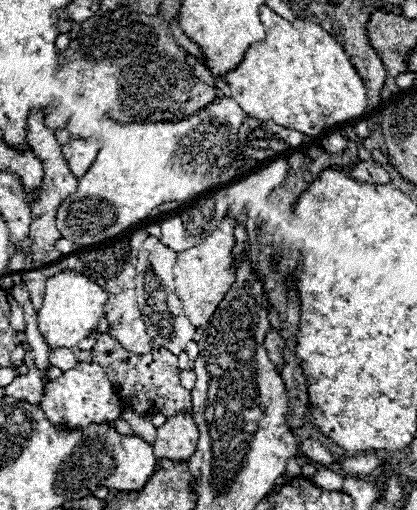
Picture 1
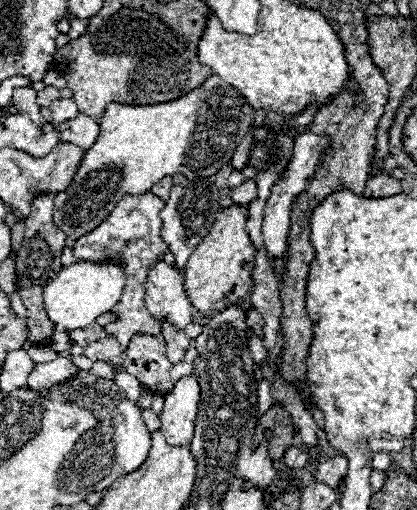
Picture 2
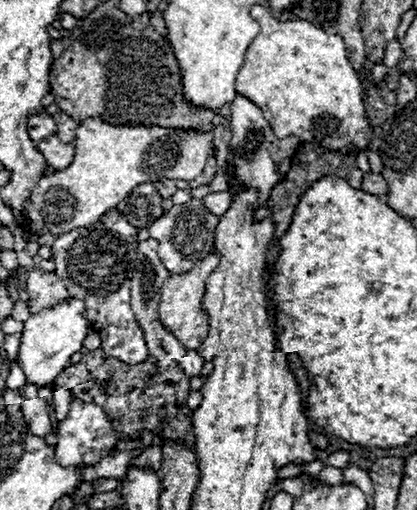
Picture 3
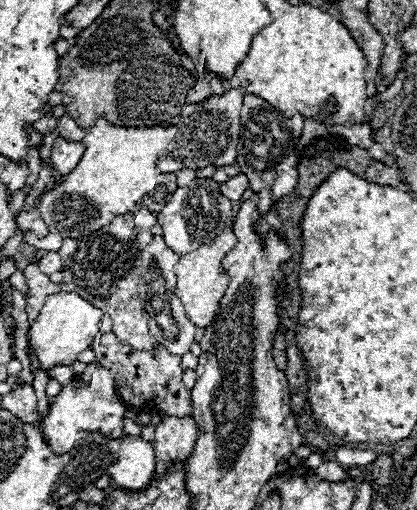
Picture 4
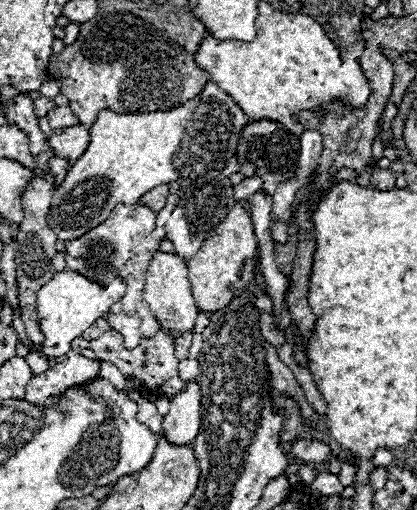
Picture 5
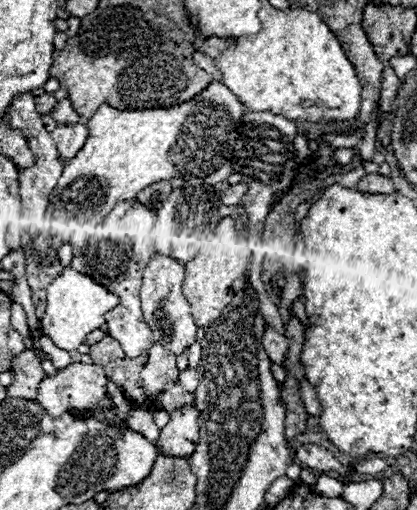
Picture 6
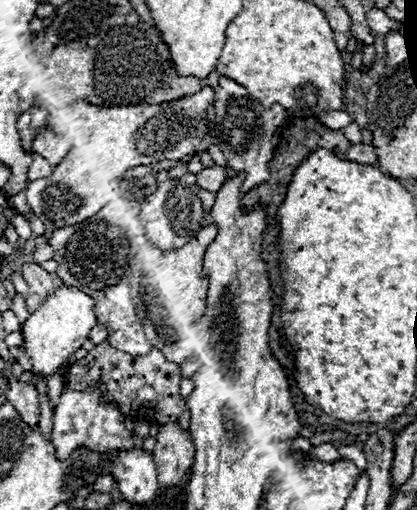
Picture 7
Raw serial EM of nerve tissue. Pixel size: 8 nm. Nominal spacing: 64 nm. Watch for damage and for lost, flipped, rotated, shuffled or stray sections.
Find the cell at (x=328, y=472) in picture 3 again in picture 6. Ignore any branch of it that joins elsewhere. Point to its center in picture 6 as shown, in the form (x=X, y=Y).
(x=332, y=488)

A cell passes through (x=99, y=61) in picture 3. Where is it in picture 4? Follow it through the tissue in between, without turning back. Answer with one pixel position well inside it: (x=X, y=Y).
(x=123, y=70)

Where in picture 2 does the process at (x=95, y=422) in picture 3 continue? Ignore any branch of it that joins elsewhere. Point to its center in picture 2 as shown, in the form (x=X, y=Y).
(x=61, y=369)

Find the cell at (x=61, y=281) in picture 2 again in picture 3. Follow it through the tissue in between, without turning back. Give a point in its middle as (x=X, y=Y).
(x=49, y=339)

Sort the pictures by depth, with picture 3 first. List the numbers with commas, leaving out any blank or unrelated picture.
3, 7, 4, 1, 6, 5, 2

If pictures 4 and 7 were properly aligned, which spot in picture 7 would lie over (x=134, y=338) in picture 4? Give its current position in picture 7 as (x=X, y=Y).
(x=128, y=343)

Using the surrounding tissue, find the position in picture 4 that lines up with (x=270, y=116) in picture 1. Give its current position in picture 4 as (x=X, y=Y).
(x=273, y=98)

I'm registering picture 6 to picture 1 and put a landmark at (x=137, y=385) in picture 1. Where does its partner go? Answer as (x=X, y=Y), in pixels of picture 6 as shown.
(x=139, y=389)

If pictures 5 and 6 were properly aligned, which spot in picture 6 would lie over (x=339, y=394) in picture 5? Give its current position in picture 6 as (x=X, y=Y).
(x=338, y=401)

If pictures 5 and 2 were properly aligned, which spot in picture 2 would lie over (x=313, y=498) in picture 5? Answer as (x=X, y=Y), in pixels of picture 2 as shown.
(x=308, y=504)

